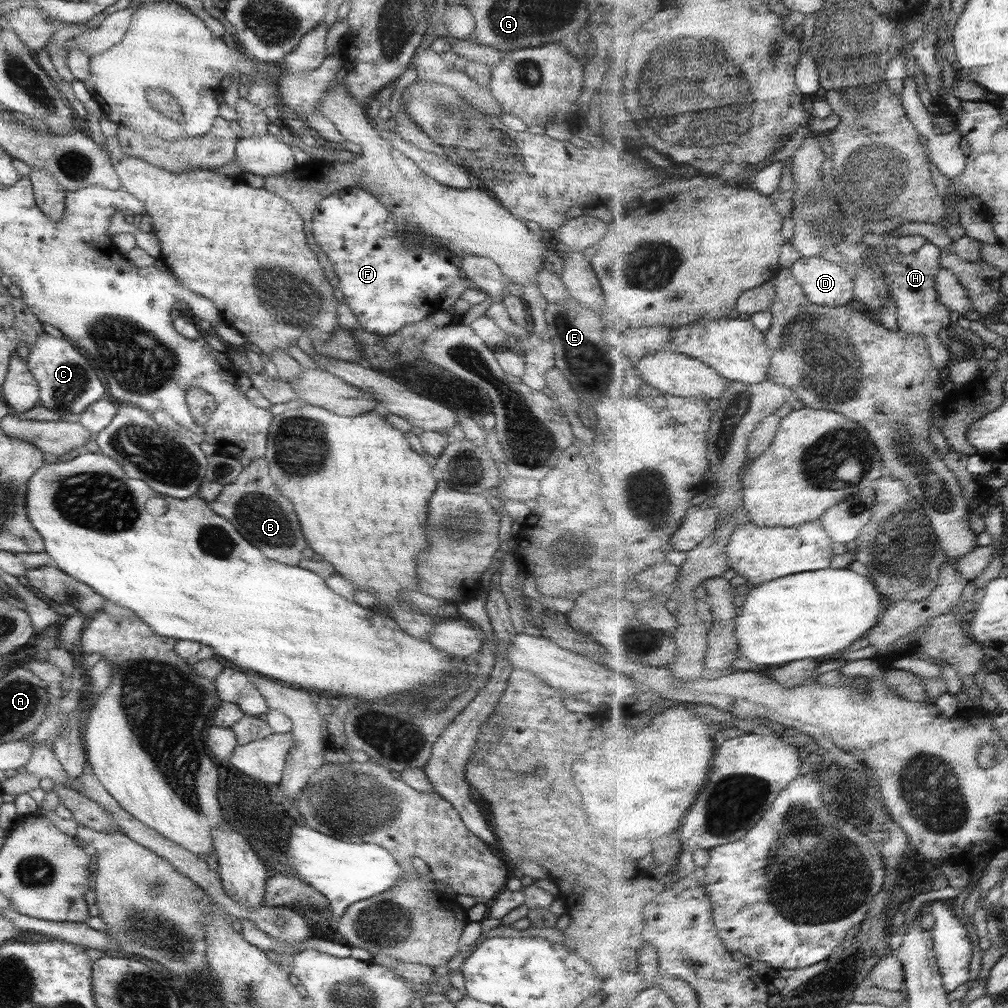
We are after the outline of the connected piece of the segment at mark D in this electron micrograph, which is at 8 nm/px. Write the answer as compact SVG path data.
M823 256L801 257L791 270L811 302L831 307L856 304L853 276Z

